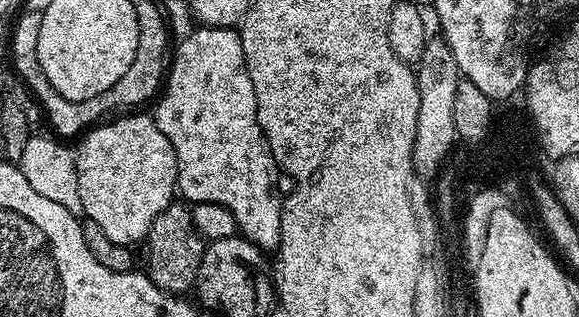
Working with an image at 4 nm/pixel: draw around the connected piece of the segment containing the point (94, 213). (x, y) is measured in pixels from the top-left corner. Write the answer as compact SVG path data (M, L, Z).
M142 111L135 112L133 115L122 115L119 121L107 120L105 123L99 124L97 127L91 128L89 132L81 138L82 146L76 149L76 164L78 167L78 190L80 191L80 203L82 204L82 213L85 214L93 224L100 227L100 231L104 231L104 235L108 235L108 239L112 239L112 243L117 245L125 245L134 247L134 244L145 242L146 236L150 233L152 223L156 219L156 215L160 215L160 211L167 209L175 200L176 190L178 187L178 160L174 154L172 143L168 139L168 135L164 135L164 131L160 131L157 121L153 116L142 114Z

